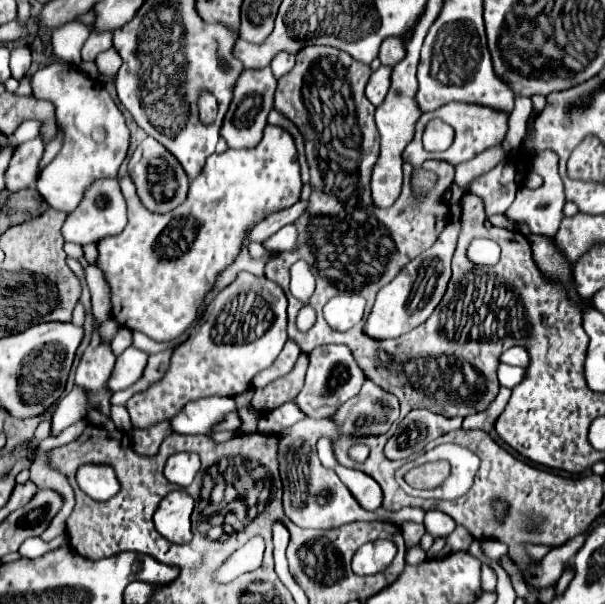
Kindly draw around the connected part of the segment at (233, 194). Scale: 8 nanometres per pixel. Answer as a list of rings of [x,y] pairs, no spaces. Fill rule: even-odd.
[[[267,126],[263,130],[263,140],[249,150],[227,150],[223,154],[213,154],[201,176],[195,178],[189,186],[189,194],[179,208],[167,214],[149,212],[137,192],[135,184],[129,176],[119,178],[121,192],[127,200],[129,224],[121,234],[101,238],[97,242],[97,260],[95,266],[103,272],[105,282],[111,288],[111,316],[113,320],[129,330],[139,330],[145,336],[157,342],[169,342],[181,336],[197,316],[197,308],[201,306],[205,294],[213,288],[215,276],[223,272],[239,254],[241,244],[247,232],[261,220],[265,220],[271,212],[293,206],[299,200],[301,178],[299,178],[299,162],[293,138],[277,126]],[[163,250],[183,250],[177,258],[165,256]]]

